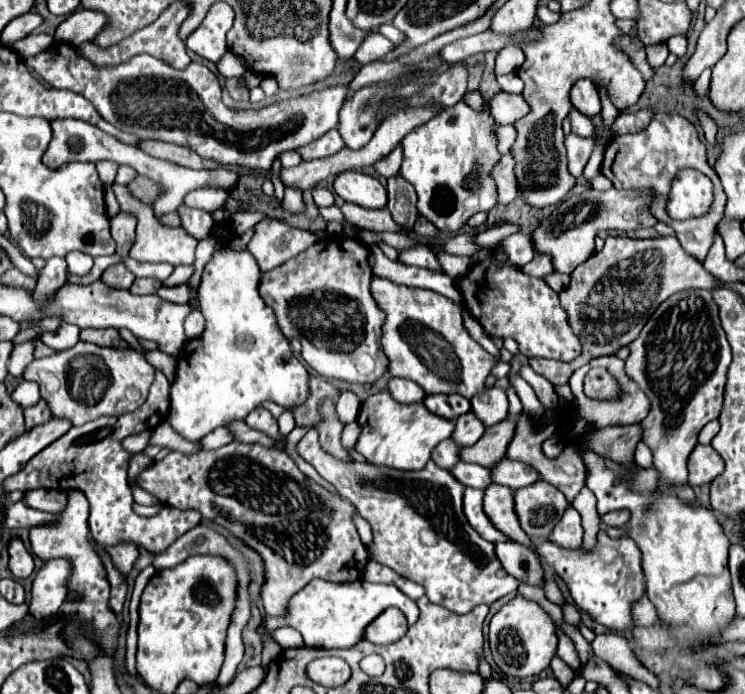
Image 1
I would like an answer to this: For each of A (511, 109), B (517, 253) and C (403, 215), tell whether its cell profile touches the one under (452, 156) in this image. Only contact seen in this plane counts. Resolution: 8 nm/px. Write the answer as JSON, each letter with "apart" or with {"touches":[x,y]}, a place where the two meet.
{"A":{"touches":[491,112]},"B":"apart","C":{"touches":[414,192]}}

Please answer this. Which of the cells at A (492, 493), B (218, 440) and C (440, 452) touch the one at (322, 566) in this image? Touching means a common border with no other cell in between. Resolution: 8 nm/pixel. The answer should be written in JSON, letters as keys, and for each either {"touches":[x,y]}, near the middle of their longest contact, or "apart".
{"A":"apart","B":{"touches":[218,447]},"C":"apart"}

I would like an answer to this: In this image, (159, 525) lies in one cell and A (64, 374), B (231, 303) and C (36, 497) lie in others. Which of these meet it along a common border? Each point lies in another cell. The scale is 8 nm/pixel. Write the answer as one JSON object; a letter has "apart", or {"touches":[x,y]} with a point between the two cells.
{"A":{"touches":[125,412]},"B":{"touches":[169,401]},"C":{"touches":[47,489]}}

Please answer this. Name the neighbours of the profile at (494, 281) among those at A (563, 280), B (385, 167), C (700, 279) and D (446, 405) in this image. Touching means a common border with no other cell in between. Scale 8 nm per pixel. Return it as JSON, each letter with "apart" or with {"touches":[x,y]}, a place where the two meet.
{"A":{"touches":[550,286]},"B":"apart","C":{"touches":[572,330]},"D":"apart"}

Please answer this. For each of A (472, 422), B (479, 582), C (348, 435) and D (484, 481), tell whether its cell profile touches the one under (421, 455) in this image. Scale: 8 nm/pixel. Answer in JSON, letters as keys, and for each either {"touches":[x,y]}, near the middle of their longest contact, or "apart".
{"A":{"touches":[454,428]},"B":{"touches":[397,468]},"C":{"touches":[359,433]},"D":"apart"}

